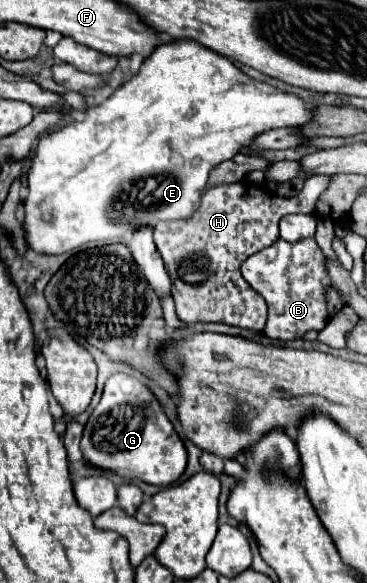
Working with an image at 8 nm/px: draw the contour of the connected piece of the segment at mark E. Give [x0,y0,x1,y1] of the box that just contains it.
[23,40,311,256]

